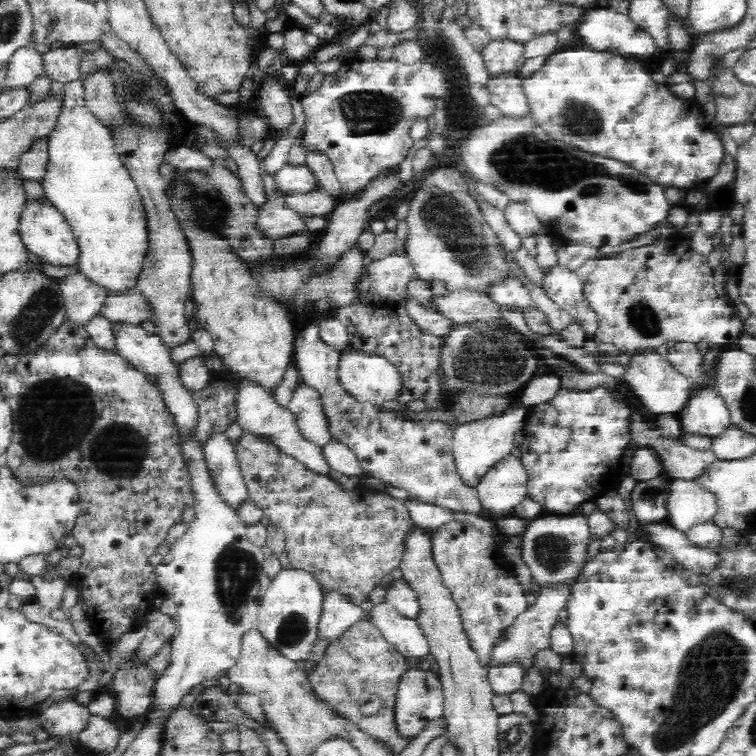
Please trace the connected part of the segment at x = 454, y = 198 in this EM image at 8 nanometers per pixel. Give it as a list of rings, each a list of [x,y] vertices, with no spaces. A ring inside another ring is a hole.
[[[428,181],[410,200],[409,214],[405,221],[409,226],[406,237],[406,254],[412,263],[413,270],[418,274],[418,278],[428,282],[438,278],[444,281],[448,290],[484,291],[488,281],[509,274],[508,264],[498,249],[501,248],[500,242],[486,222],[480,206],[470,194],[458,191],[446,193]]]

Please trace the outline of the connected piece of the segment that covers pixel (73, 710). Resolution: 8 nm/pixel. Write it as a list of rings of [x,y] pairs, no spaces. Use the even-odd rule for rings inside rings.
[[[62,699],[50,703],[40,715],[40,726],[52,735],[78,734],[88,718],[88,707],[76,700]]]

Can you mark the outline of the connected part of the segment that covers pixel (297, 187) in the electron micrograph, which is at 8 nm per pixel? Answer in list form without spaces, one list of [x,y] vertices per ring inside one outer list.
[[[286,163],[274,175],[276,188],[288,192],[324,192],[320,178],[308,164]]]

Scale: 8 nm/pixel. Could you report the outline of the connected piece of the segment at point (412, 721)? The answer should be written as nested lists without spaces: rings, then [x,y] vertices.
[[[424,668],[410,669],[402,676],[395,701],[398,727],[404,735],[410,736],[410,740],[425,722],[443,716],[443,686],[437,674]]]

